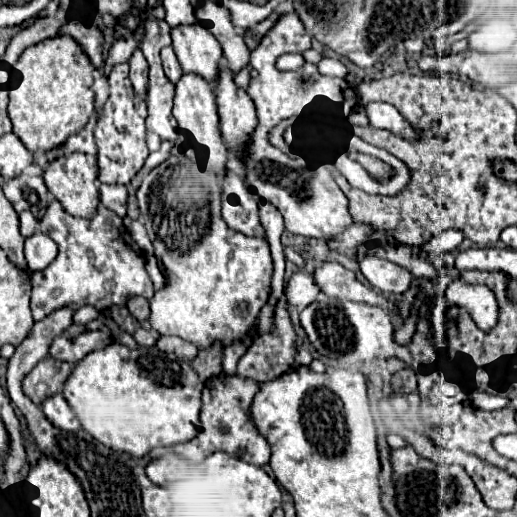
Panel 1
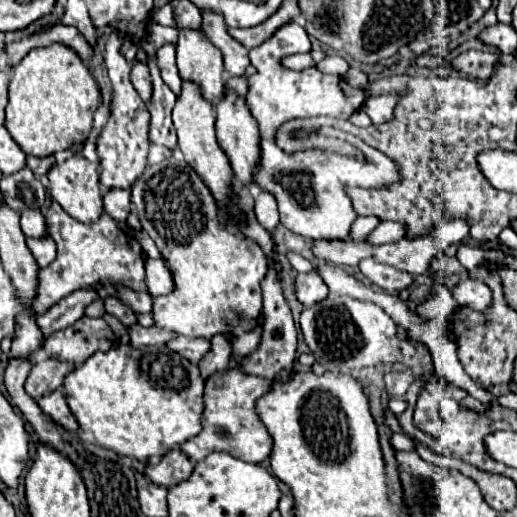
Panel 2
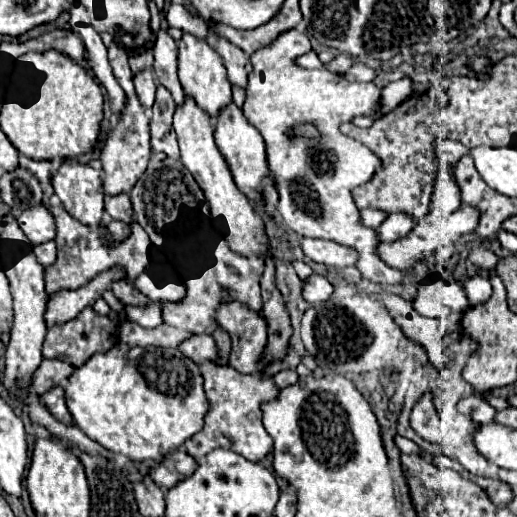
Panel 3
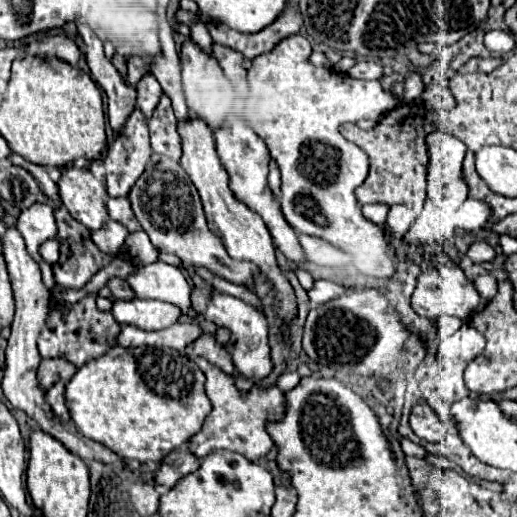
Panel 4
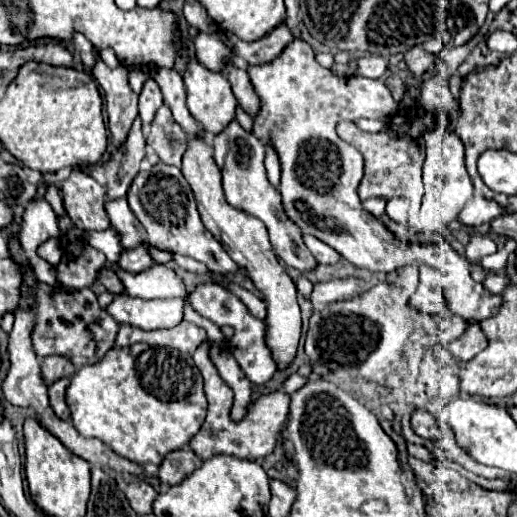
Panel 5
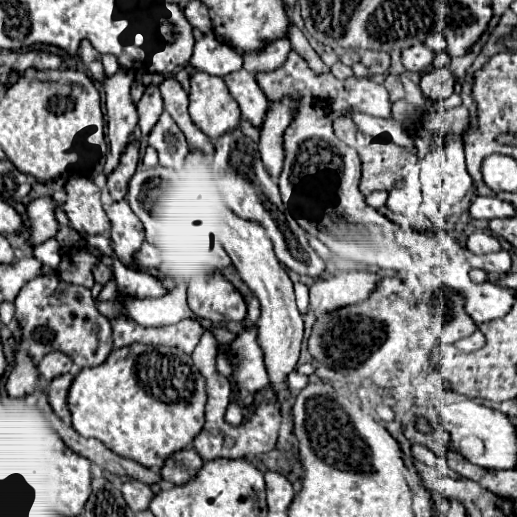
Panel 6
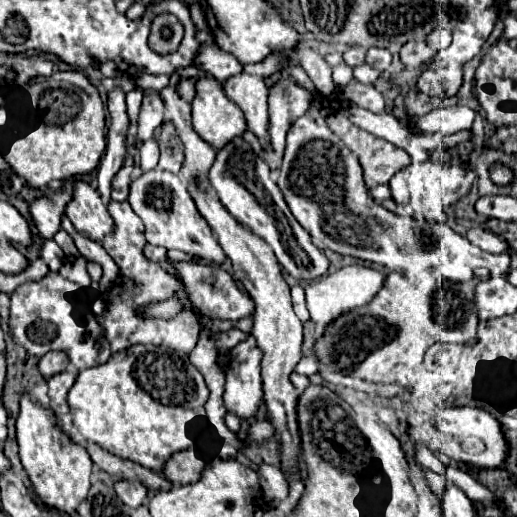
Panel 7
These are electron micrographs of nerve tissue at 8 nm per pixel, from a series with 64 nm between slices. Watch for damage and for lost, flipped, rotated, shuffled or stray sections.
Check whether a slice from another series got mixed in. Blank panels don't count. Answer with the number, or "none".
none

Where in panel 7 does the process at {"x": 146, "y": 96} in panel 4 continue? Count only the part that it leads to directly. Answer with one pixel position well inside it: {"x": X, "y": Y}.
{"x": 152, "y": 116}

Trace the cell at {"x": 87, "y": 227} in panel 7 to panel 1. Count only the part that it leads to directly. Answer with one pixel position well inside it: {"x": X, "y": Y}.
{"x": 73, "y": 179}

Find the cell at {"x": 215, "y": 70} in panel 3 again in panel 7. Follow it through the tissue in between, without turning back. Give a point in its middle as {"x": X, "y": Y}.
{"x": 219, "y": 122}

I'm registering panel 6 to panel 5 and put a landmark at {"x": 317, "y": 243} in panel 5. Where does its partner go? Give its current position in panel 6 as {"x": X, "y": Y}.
{"x": 317, "y": 243}

